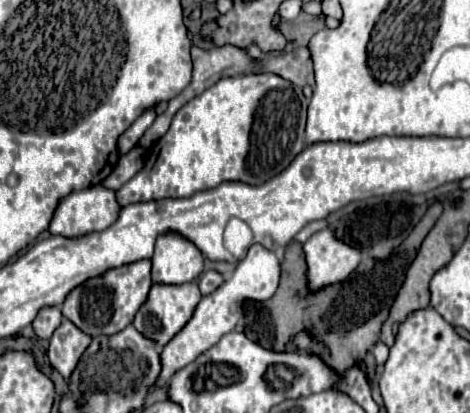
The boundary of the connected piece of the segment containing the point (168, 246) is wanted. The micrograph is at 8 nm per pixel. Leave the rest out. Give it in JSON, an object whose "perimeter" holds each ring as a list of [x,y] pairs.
{"perimeter":[[[164,232],[152,256],[152,282],[186,284],[204,272],[204,254],[178,232]]]}

